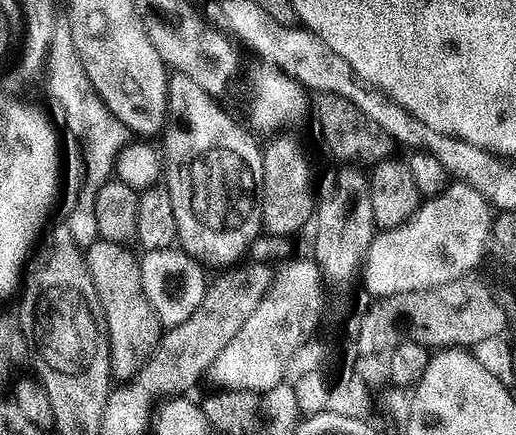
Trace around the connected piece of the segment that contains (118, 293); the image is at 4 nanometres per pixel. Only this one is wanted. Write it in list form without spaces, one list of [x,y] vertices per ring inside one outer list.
[[[98,239],[85,251],[89,275],[97,291],[97,299],[107,320],[107,338],[111,344],[111,372],[120,382],[126,383],[147,362],[157,347],[161,326],[149,299],[141,287],[139,257],[131,254],[126,245]]]

